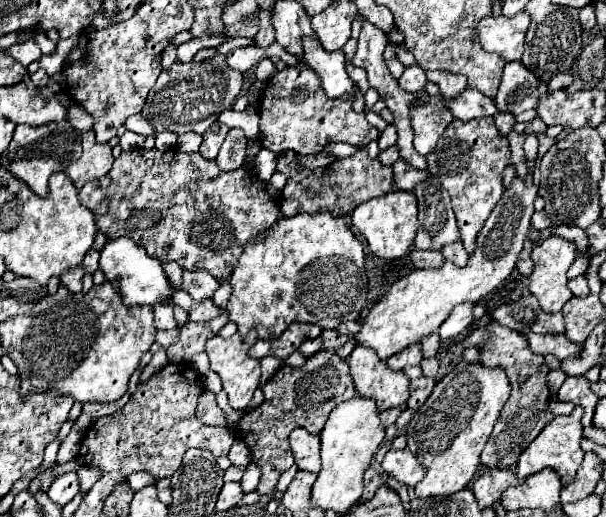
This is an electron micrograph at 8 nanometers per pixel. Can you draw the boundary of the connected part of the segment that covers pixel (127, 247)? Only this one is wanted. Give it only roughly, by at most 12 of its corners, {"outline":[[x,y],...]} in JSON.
{"outline":[[126,237],[100,253],[126,307],[172,303],[158,259]]}

